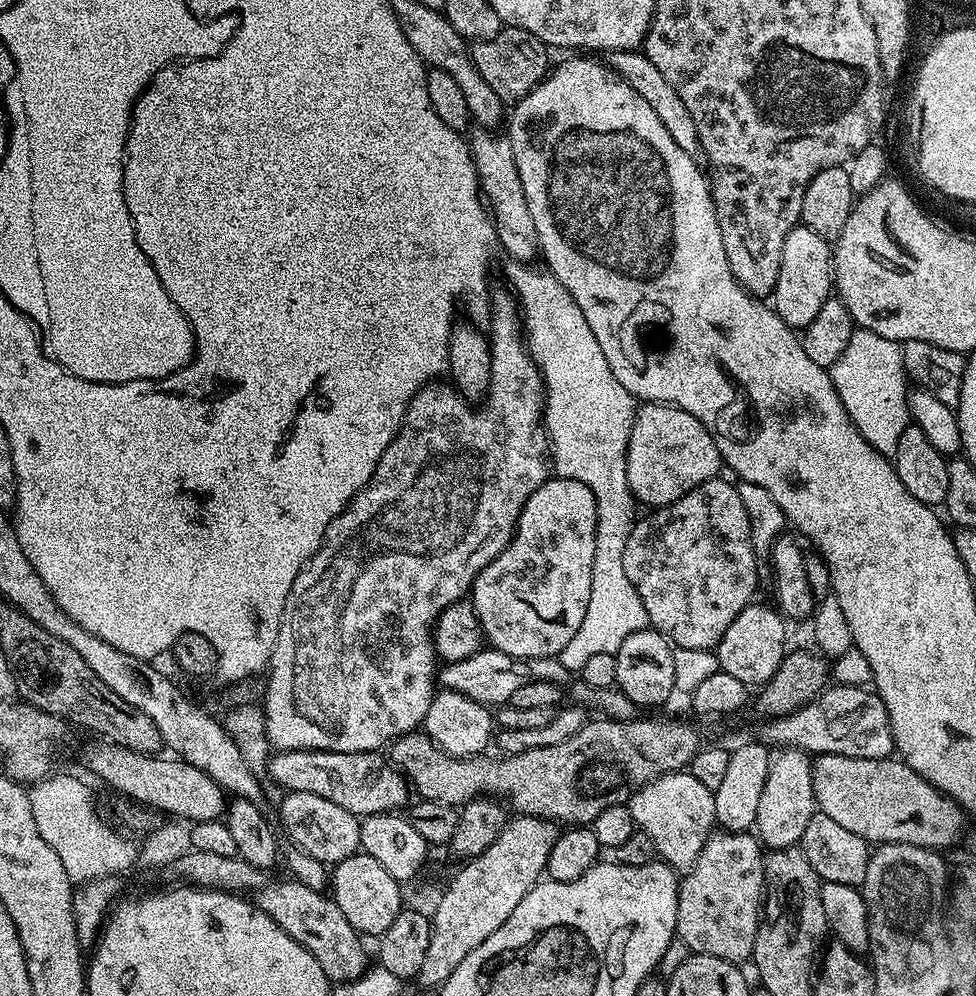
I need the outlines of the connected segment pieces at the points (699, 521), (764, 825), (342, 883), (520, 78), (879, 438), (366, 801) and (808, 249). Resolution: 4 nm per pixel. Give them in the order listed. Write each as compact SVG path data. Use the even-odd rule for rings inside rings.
M719 476L707 480L665 508L649 511L649 516L641 515L632 527L630 542L626 542L626 554L622 554L626 578L630 578L634 590L638 590L638 598L642 598L649 625L676 648L715 649L722 634L730 630L730 622L755 597L752 595L756 592L758 558L750 542L750 518L746 518L736 484L724 479Z
M800 749L781 751L770 764L756 810L754 830L767 849L795 847L805 833L806 825L816 811L813 798L812 763Z
M358 851L350 858L334 865L330 872L330 895L336 901L338 910L346 922L361 937L379 938L383 932L390 930L394 918L402 911L400 904L401 881L390 878L390 873L378 861L370 858L370 854ZM332 888L332 889L331 889Z
M501 27L492 39L477 40L469 49L475 68L490 85L490 90L505 104L514 104L536 87L550 70L548 46L521 27Z
M856 328L850 334L850 346L842 350L842 358L834 362L830 374L838 394L842 396L842 404L862 438L882 455L895 457L902 428L907 428L910 423L910 381L904 370L903 347L895 340L882 338L882 334L874 334L874 330Z
M290 750L289 752L277 751L275 755L276 757L268 764L268 776L274 783L281 784L285 793L318 794L318 798L326 798L334 802L334 806L342 806L342 810L350 810L350 814L358 818L373 816L379 812L392 814L409 807L410 785L407 778L385 757L384 761L379 751Z
M796 225L786 236L772 307L791 328L802 330L808 326L821 310L823 302L831 297L834 286L832 253L831 243L804 225Z

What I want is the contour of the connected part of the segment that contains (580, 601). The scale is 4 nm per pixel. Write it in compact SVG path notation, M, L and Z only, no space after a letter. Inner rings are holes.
M561 476L545 480L534 494L530 494L512 540L472 583L470 599L480 619L485 641L502 654L510 654L519 660L559 657L562 646L578 634L578 626L582 626L582 618L586 618L590 574L597 558L596 503L594 494L590 494L590 486Z

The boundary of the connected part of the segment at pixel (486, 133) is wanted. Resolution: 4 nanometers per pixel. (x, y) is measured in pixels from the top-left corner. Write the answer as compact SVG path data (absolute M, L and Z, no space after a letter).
M485 128L475 130L471 133L469 148L476 168L477 183L480 185L481 195L489 208L496 231L497 243L501 249L504 247L509 261L535 261L532 259L537 259L540 250L538 230L534 226L534 217L530 215L530 206L526 206L526 194L522 190L522 178L518 178L512 143L505 135L496 135L498 133L495 131Z

